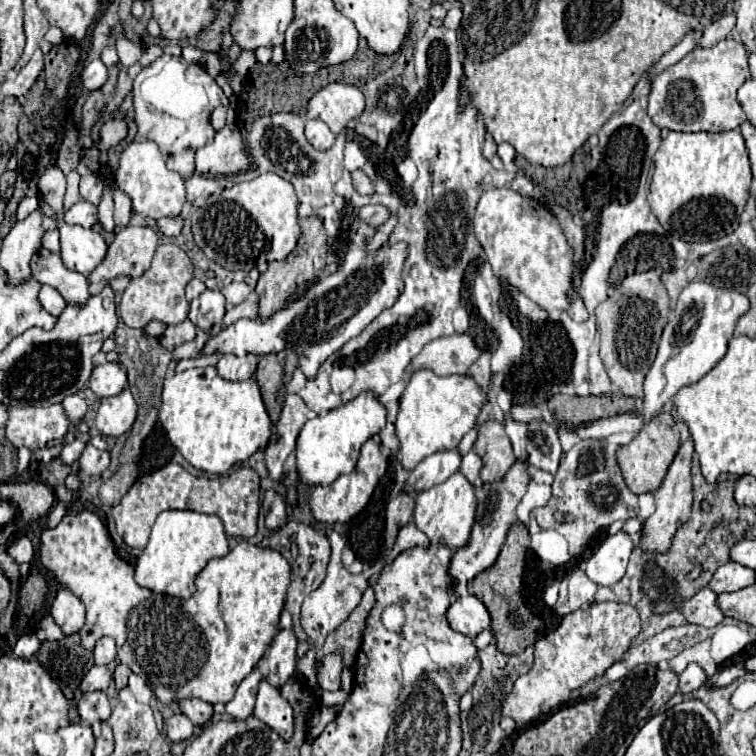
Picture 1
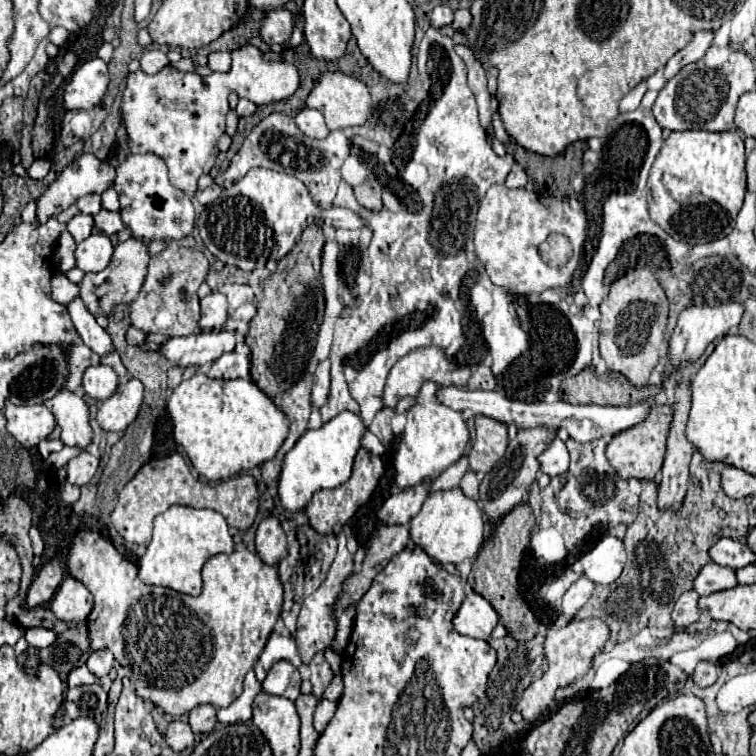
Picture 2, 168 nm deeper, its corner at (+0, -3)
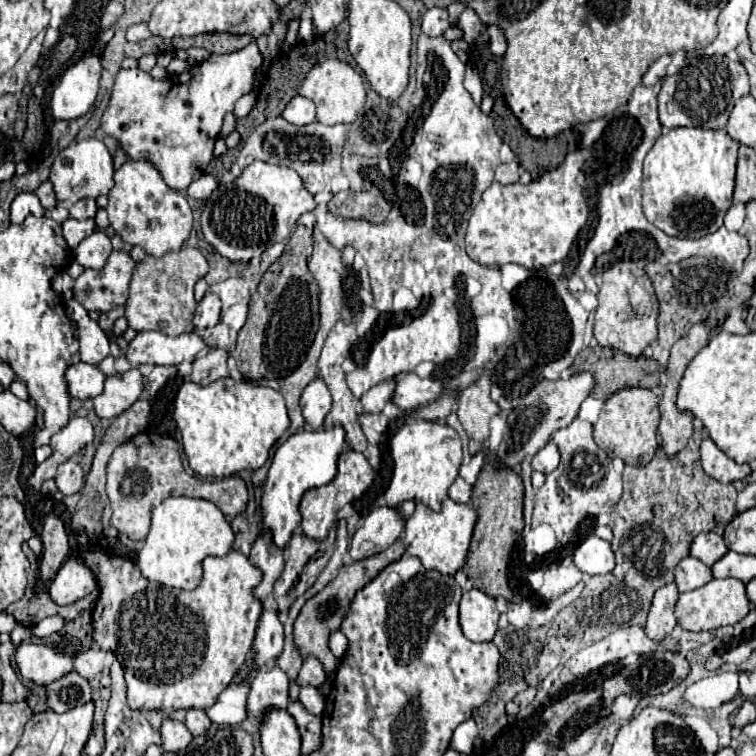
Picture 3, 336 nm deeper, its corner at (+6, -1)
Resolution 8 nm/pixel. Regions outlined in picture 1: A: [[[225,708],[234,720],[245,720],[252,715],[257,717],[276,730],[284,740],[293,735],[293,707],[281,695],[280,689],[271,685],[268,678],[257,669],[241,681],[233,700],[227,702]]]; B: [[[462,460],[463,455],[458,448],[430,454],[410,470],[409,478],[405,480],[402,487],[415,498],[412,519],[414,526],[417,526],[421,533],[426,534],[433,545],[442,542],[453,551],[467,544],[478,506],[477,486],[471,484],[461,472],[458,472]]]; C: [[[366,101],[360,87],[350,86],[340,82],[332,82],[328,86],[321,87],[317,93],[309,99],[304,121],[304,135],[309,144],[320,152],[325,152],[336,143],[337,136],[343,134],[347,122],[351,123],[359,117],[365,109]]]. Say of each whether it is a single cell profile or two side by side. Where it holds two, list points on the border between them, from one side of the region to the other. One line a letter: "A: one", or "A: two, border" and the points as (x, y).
A: two, border (264, 677), (258, 683), (252, 710), (253, 714)
B: two, border (457, 471), (440, 483), (436, 483), (414, 495)
C: two, border (305, 119), (320, 119), (336, 136)

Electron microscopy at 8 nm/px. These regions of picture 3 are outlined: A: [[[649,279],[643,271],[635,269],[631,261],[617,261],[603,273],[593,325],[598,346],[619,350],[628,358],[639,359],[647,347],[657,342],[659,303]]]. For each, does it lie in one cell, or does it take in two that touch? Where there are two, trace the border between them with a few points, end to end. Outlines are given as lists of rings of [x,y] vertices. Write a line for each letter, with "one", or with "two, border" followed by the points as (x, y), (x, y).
A: one

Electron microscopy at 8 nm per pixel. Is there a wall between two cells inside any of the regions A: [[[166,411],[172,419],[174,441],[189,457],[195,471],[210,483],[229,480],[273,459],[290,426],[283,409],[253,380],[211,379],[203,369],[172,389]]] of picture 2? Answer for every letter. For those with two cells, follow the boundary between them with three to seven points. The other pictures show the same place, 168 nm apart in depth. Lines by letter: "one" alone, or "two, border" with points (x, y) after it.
A: one

